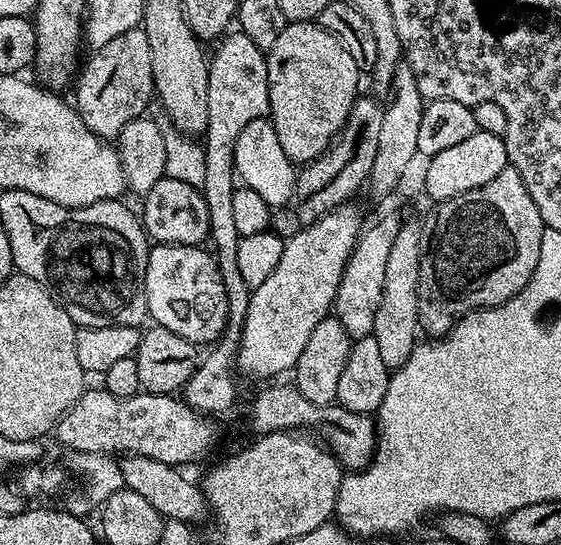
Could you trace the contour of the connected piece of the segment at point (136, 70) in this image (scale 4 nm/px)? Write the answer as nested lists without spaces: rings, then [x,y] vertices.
[[[136,26],[128,29],[128,33],[120,33],[120,37],[112,37],[108,45],[97,48],[91,55],[94,56],[87,63],[85,60],[77,72],[73,102],[78,116],[92,134],[114,141],[128,121],[141,119],[147,114],[146,106],[150,99],[152,103],[155,98],[148,37],[142,32],[141,26]]]

